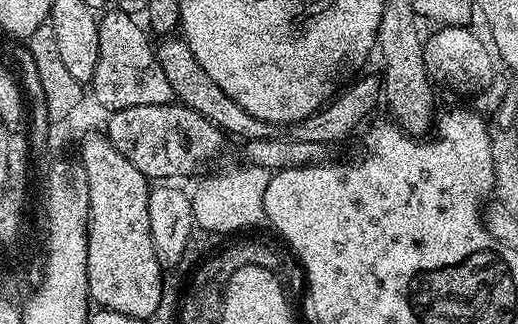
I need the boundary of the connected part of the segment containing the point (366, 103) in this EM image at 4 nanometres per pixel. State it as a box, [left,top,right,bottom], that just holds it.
[156,36,382,146]

